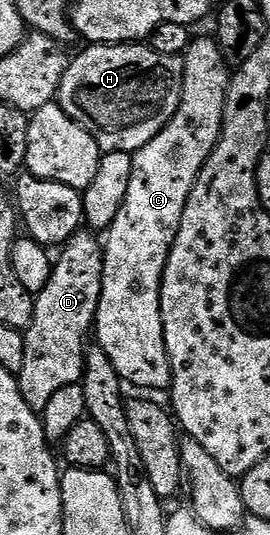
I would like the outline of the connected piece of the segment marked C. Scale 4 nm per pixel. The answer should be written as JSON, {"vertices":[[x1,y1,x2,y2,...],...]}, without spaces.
{"vertices":[[194,37,190,41,189,46,185,49,183,55,185,60,185,71,183,72,183,92,181,93,181,103,175,112,175,116,168,124,163,127,155,137,150,140,143,148,139,148,133,154,133,167,131,168,131,184,127,184,127,196,123,200,123,204,119,208,119,216,115,216,115,220,109,225,109,229,103,238,103,249,105,251,105,263,103,264,103,284,101,285,101,295,99,296,99,308,97,309,97,321,95,323,95,342,103,348,103,352,107,352,107,357,111,359,111,364,115,364,115,372,119,372,122,383,138,386,138,391,149,392,152,386,172,387,173,373,169,367,169,357,165,351,165,333,163,332,163,320,161,319,161,281,163,280,163,272,165,265,169,259,171,248,175,244,175,236,179,224,183,220,183,208,187,204,187,200,191,196,191,188,195,184,195,180,199,176,199,172,203,168,203,164,207,164,207,160,211,156,211,152,215,148,215,144,221,135,223,128,223,104,227,96,227,88,229,87,230,67,227,65,224,56,221,54,221,48,217,45,212,37,197,38]]}

